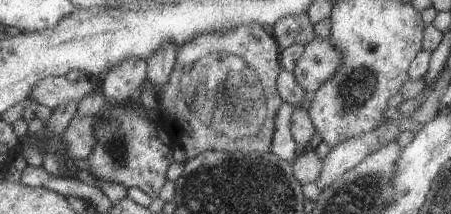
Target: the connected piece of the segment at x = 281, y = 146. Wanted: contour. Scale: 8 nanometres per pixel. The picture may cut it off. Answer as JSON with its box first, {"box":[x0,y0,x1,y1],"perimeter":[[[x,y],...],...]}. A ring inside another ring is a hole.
{"box":[271,103,301,160],"perimeter":[[[284,103],[280,107],[278,119],[276,119],[276,131],[271,152],[284,160],[296,159],[301,152],[291,131],[292,115],[295,112],[296,106],[290,103]]]}

